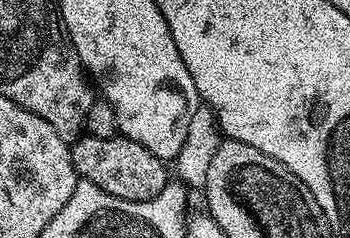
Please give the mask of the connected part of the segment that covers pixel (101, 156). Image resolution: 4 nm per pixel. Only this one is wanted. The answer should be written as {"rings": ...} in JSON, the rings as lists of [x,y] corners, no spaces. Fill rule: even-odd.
{"rings":[[[88,133],[82,134],[72,144],[73,167],[81,179],[99,185],[108,195],[119,197],[123,201],[147,201],[154,199],[171,181],[171,171],[166,160],[155,157],[151,149],[143,149],[139,141],[124,137],[104,139]]]}

